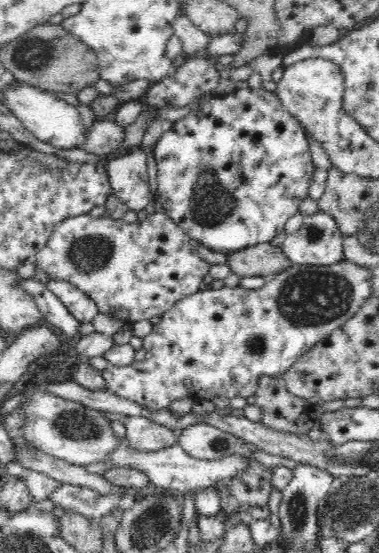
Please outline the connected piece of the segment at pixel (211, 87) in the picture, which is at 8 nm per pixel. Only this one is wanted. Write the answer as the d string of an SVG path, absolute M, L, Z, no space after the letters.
M203 53L178 62L176 70L150 84L143 102L151 108L183 108L207 92L214 93L219 86L218 70L215 60Z

